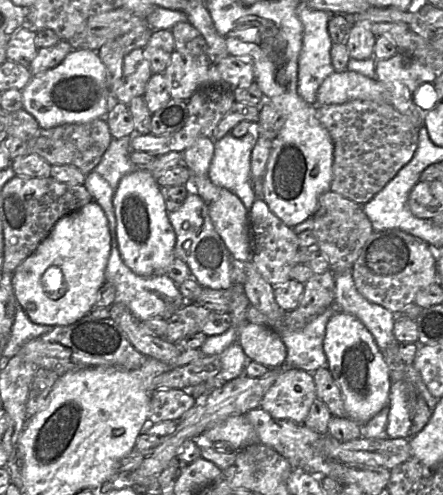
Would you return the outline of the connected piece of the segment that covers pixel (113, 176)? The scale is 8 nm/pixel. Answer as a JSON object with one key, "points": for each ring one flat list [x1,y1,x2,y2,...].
{"points":[[113,138,94,169,114,189,123,176,138,169,130,160,131,151,130,138]]}

